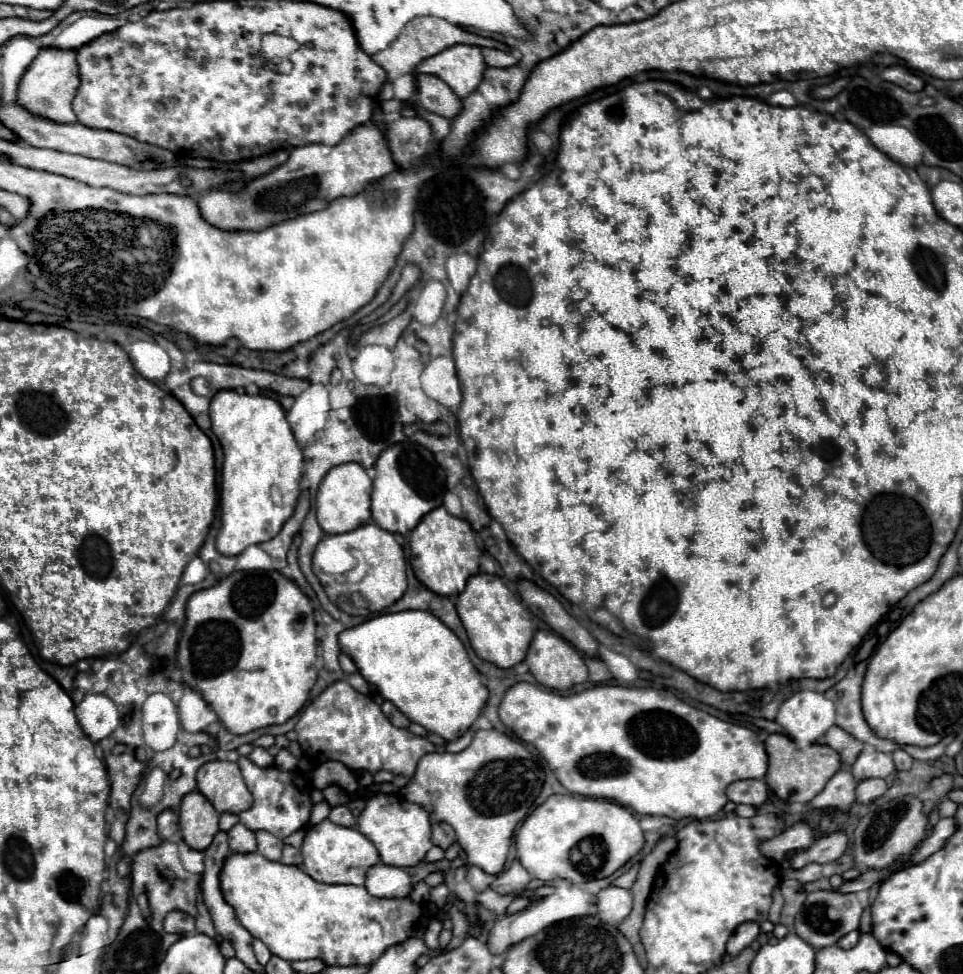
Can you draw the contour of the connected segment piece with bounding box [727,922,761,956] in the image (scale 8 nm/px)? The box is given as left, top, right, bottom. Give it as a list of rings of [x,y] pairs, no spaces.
[[[747,922],[747,924],[741,924],[735,932],[733,932],[733,936],[729,938],[729,942],[727,942],[727,954],[729,956],[737,956],[743,948],[747,948],[757,936],[759,936],[759,924],[755,924],[755,922]]]

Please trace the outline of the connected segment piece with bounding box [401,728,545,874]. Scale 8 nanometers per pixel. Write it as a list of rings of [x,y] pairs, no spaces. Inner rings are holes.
[[[491,728],[491,730],[477,730],[473,742],[463,752],[425,754],[417,764],[417,772],[413,780],[401,790],[401,794],[409,802],[423,806],[433,822],[439,820],[447,822],[455,830],[459,846],[467,852],[469,864],[483,868],[483,872],[487,874],[499,874],[505,866],[513,832],[517,824],[529,814],[535,798],[541,792],[543,780],[545,780],[545,772],[539,760],[525,748],[525,744],[519,744],[519,740],[509,738]]]

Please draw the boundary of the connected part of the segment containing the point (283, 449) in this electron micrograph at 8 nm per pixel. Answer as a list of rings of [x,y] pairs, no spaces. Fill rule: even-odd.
[[[219,390],[209,406],[211,430],[223,446],[223,480],[221,480],[221,530],[217,550],[225,556],[237,556],[251,544],[261,544],[279,534],[281,526],[293,516],[299,480],[303,474],[303,450],[297,444],[283,406],[269,396],[249,396],[245,390]]]

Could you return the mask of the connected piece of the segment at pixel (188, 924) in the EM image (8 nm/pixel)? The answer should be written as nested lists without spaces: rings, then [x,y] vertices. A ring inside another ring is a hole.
[[[169,912],[163,920],[163,926],[167,932],[185,936],[185,934],[191,934],[195,930],[195,918],[185,914],[185,912]]]

